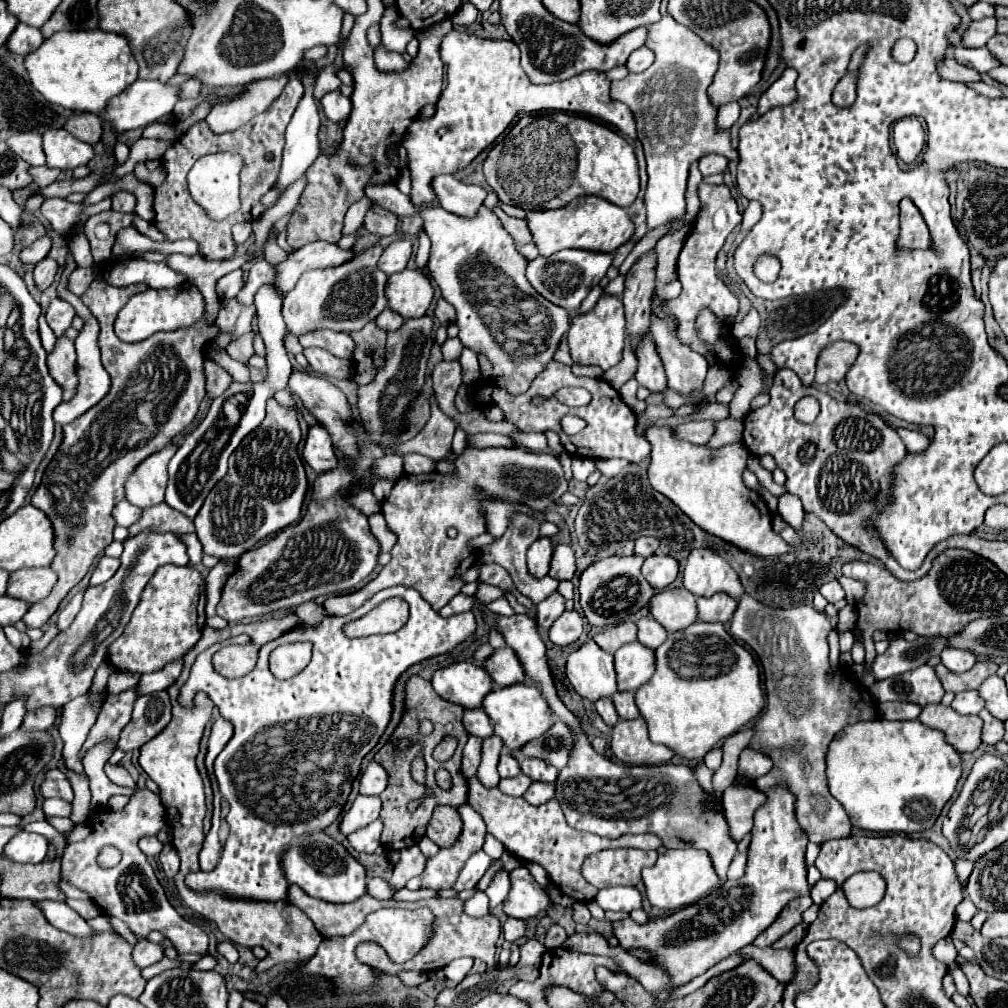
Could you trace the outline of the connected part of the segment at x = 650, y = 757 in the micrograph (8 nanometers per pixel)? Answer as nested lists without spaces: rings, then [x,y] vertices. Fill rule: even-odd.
[[[618,721],[610,741],[612,753],[626,765],[664,765],[674,757],[666,745],[656,745],[648,739],[646,721]]]

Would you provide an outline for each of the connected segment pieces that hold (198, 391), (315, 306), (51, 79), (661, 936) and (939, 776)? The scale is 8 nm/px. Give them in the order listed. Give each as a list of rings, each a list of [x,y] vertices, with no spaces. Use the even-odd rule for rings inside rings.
[[[94,279],[90,289],[82,295],[84,305],[100,323],[98,347],[112,385],[100,403],[62,427],[64,437],[60,449],[46,467],[40,487],[32,495],[32,505],[42,509],[56,529],[58,553],[50,567],[56,571],[58,583],[46,599],[28,609],[24,615],[26,627],[46,625],[68,591],[84,579],[94,557],[112,543],[112,529],[116,525],[112,507],[124,499],[126,479],[146,457],[164,449],[186,425],[192,423],[206,397],[204,349],[220,333],[216,323],[208,323],[206,313],[196,325],[180,327],[176,331],[158,331],[138,345],[122,345],[114,335],[112,323],[116,313],[128,303],[132,293],[148,289],[148,285],[116,289],[106,281]]]
[[[374,245],[362,249],[354,255],[352,261],[346,261],[338,267],[306,271],[296,283],[296,287],[284,297],[282,315],[288,331],[294,335],[302,335],[306,331],[316,329],[334,329],[350,333],[362,329],[370,319],[382,313],[388,305],[388,299],[384,295],[388,275],[376,265],[382,251],[384,249],[380,245]]]
[[[73,29],[52,35],[36,53],[26,57],[26,69],[34,89],[48,101],[94,115],[100,115],[112,97],[138,79],[138,63],[126,37],[102,29]]]
[[[774,785],[770,789],[764,789],[766,801],[760,805],[754,813],[754,827],[752,827],[752,843],[748,847],[748,863],[746,873],[738,881],[726,881],[722,887],[712,891],[708,897],[700,899],[698,903],[680,909],[668,917],[650,919],[648,925],[638,925],[630,917],[614,923],[614,935],[618,937],[620,945],[624,949],[628,947],[644,947],[654,953],[654,963],[658,963],[662,969],[666,969],[672,977],[672,985],[684,985],[696,975],[702,975],[712,965],[716,965],[720,959],[738,953],[742,947],[750,945],[762,931],[766,931],[778,917],[778,913],[784,909],[784,905],[804,893],[810,893],[810,885],[806,883],[806,845],[808,837],[802,831],[802,827],[796,821],[794,803],[796,797],[788,791],[788,785]]]
[[[876,719],[848,725],[834,737],[828,749],[826,775],[830,793],[842,803],[854,827],[876,833],[918,833],[934,825],[942,807],[954,795],[962,775],[962,759],[938,729],[930,729],[920,721]]]

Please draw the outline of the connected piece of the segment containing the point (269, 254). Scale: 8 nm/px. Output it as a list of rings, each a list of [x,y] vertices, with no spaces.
[[[272,227],[270,229],[270,235],[266,239],[266,245],[264,245],[264,259],[266,261],[272,261],[274,265],[280,263],[284,259],[284,255],[288,255],[286,251],[282,251],[278,245],[276,245],[276,229]]]

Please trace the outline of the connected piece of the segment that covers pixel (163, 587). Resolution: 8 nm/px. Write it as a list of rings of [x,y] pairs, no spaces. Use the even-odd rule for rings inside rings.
[[[160,567],[152,581],[146,585],[126,629],[108,647],[108,663],[112,663],[118,671],[144,675],[160,671],[164,665],[182,659],[202,635],[202,629],[206,625],[204,607],[206,585],[202,575],[194,567]]]

